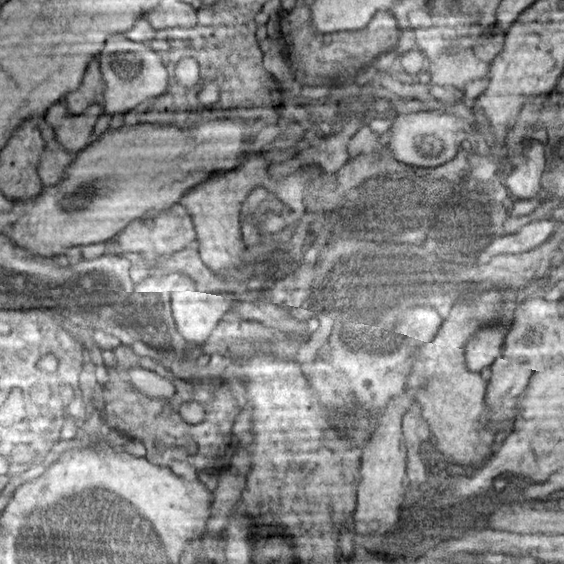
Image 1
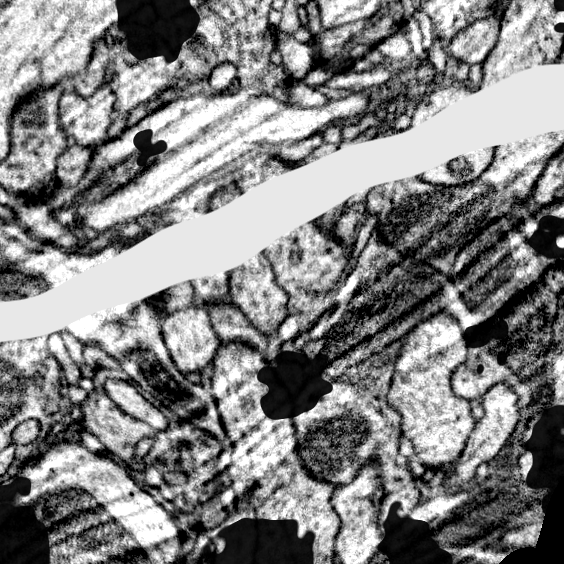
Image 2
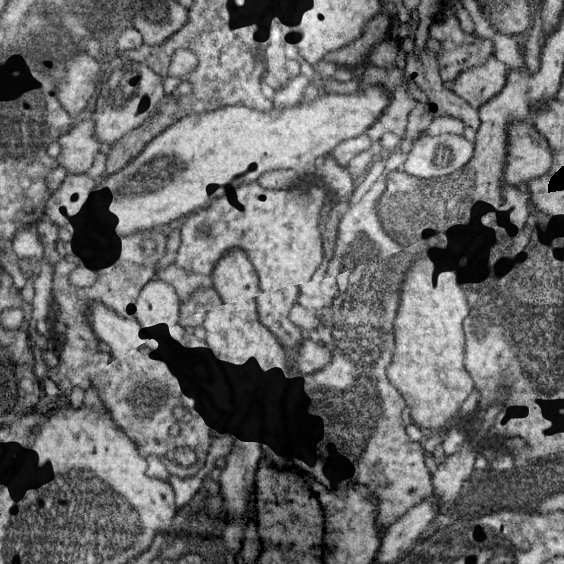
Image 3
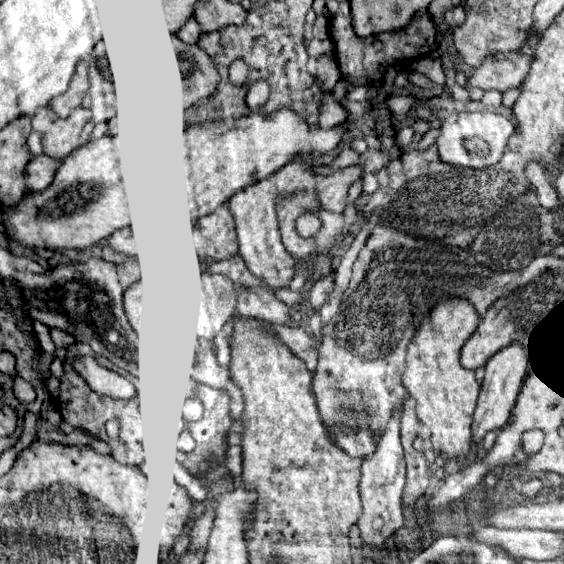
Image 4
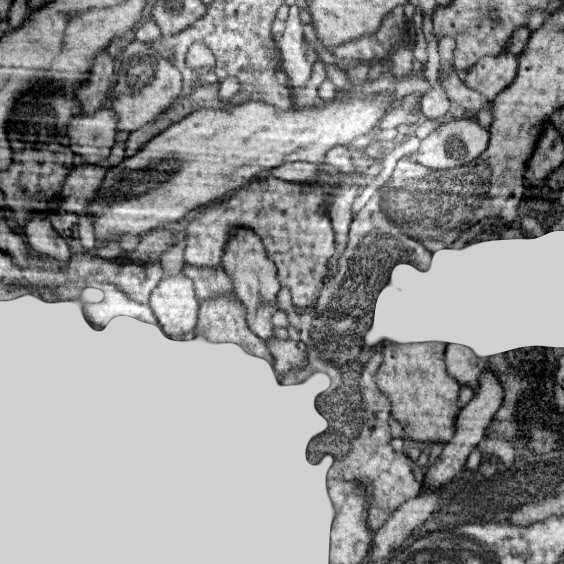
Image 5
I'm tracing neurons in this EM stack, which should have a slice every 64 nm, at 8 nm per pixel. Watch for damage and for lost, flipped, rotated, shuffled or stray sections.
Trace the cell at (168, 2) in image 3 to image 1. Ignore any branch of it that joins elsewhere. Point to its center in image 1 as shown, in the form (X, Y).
(170, 13)

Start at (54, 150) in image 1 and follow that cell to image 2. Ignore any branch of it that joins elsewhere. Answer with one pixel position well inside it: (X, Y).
(75, 163)

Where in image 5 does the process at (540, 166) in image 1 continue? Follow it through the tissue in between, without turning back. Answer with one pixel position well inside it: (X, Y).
(551, 151)

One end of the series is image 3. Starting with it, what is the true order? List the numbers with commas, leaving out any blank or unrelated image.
3, 5, 2, 4, 1

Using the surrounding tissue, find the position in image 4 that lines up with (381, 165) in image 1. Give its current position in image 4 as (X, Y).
(424, 167)

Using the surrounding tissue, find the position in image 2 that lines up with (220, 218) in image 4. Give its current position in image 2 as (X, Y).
(189, 197)

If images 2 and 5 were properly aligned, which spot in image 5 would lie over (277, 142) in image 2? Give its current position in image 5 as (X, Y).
(284, 162)

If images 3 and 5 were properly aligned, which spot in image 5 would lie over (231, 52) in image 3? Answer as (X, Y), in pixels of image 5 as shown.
(246, 45)

